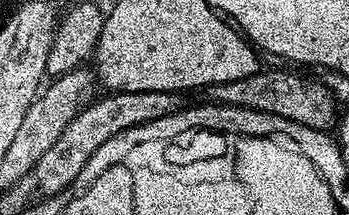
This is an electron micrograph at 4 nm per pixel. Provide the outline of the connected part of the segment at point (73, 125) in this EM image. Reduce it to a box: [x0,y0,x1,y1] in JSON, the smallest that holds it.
[37,90,184,197]

